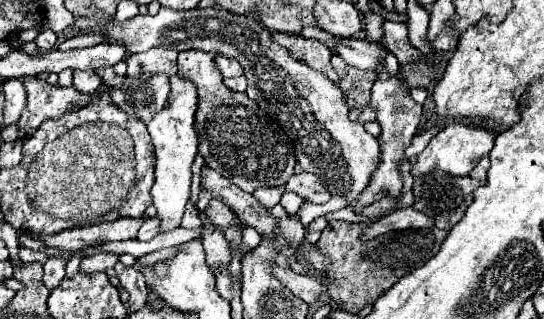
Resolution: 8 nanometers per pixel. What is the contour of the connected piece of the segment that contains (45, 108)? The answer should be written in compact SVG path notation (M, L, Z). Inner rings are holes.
M24 77L22 81L28 91L28 101L22 119L16 123L20 139L28 139L30 135L34 135L34 131L46 119L60 119L64 113L86 107L94 97L94 93L86 95L76 91L74 87L34 87L36 81L42 81L38 77ZM54 111L58 117L54 117Z

